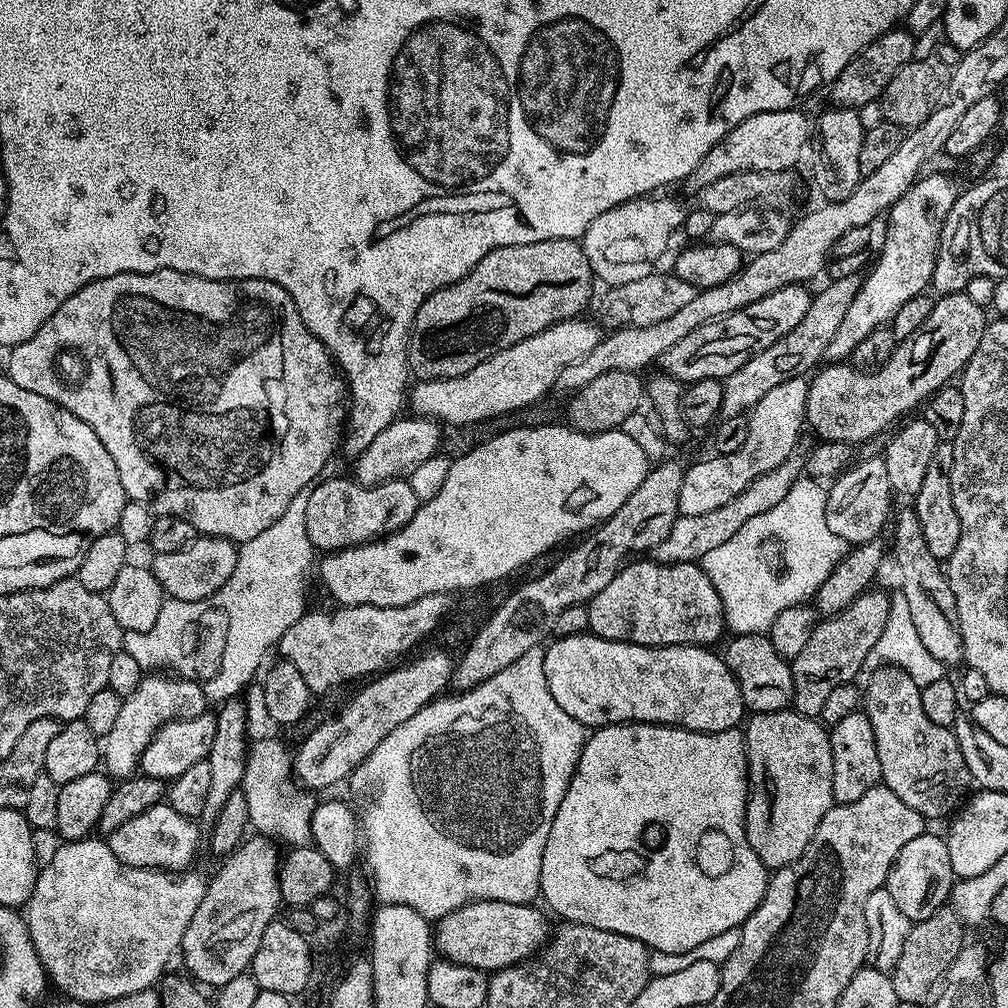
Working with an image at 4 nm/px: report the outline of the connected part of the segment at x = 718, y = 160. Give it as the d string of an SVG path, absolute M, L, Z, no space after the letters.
M794 107L786 110L763 112L762 114L754 114L736 125L734 130L730 130L730 134L723 136L712 147L710 154L706 154L706 158L702 158L700 165L692 171L690 184L693 184L693 189L699 190L704 188L710 182L714 182L726 174L738 174L739 172L785 172L795 169L796 159L804 152L804 143L807 140L809 143L810 140L810 120L808 124L807 118L800 111L799 107Z

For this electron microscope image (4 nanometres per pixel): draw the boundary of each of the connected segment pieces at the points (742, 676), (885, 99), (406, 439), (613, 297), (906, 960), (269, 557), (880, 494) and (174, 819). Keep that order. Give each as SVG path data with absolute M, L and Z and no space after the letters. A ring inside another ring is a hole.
M755 632L745 636L733 635L728 649L722 652L724 664L734 674L742 702L749 713L782 712L792 704L792 665L780 656L767 635Z
M942 43L934 54L926 54L926 58L914 58L906 62L890 78L890 86L879 98L880 109L884 120L889 124L896 124L905 130L918 127L940 105L942 94L946 94L946 86L950 86L950 74L954 74L954 66L958 66L962 52L953 44Z
M408 414L398 418L360 456L355 457L356 472L354 478L360 484L381 484L387 480L402 480L407 478L426 458L437 455L442 448L442 425L439 420L431 416L417 416ZM405 419L405 420L404 420Z
M654 270L646 274L646 278L638 278L635 282L626 282L609 287L600 301L597 299L596 316L601 329L615 330L630 326L654 326L654 322L663 322L671 318L678 310L683 310L694 298L697 288L690 282L682 282L671 271Z
M951 910L935 912L930 918L913 923L910 934L906 934L906 946L902 946L902 954L890 973L894 994L898 994L901 1005L920 1004L933 995L948 967L965 947L964 932L966 925L961 922L959 914Z
M311 487L298 490L290 506L286 506L286 514L282 514L274 526L262 530L258 538L250 538L250 542L239 545L234 574L226 578L226 586L201 600L165 599L150 630L123 633L123 651L133 656L138 666L145 670L171 670L185 680L193 680L209 701L223 702L239 697L257 679L261 671L260 652L266 651L271 644L273 647L274 634L290 630L290 626L294 626L294 622L305 614L304 595L308 592L308 584L304 581L304 575L314 555L312 543L306 534L306 501L311 493Z
M880 456L860 458L844 469L827 489L826 526L842 538L845 545L855 546L877 539L890 520L888 510L894 500L890 478L886 478L886 466Z
M161 802L107 833L106 843L110 850L114 850L114 858L126 866L158 868L161 872L182 872L193 867L196 847L202 844L202 829L193 817L178 814L178 810Z

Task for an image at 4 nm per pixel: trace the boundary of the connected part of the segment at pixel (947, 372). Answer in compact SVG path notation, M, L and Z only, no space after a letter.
M964 291L949 292L939 299L933 303L926 322L910 338L899 341L884 364L865 370L848 362L828 362L811 373L804 419L813 434L820 436L816 438L853 446L875 440L887 424L895 425L903 412L918 408L939 388L959 377L974 350L978 350L978 342L982 342L986 312L970 302Z

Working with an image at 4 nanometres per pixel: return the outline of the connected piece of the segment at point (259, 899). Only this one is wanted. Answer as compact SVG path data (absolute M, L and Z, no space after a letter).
M263 834L253 835L245 839L244 843L223 861L224 866L217 872L216 877L213 875L209 879L202 906L194 910L194 918L190 918L188 933L184 935L182 945L182 956L184 952L184 960L193 973L188 972L201 985L209 984L212 990L219 990L223 984L230 982L230 978L243 976L251 969L252 959L254 954L258 954L258 942L262 942L266 926L270 926L273 920L277 919L282 908L279 877L282 856L279 851L276 853L275 846L277 847L269 837Z

